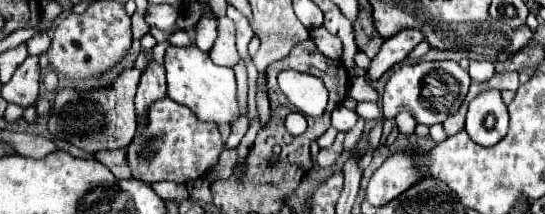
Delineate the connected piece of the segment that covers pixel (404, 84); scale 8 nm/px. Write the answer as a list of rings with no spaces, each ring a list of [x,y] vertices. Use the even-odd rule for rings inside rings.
[[[452,60],[444,62],[418,62],[400,66],[388,80],[382,94],[382,120],[394,120],[402,110],[410,112],[420,124],[442,124],[448,116],[456,114],[470,88],[468,72]]]

